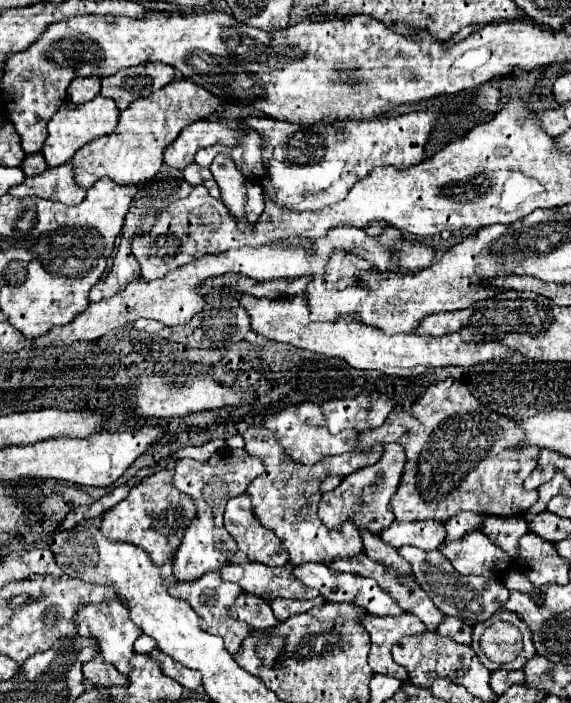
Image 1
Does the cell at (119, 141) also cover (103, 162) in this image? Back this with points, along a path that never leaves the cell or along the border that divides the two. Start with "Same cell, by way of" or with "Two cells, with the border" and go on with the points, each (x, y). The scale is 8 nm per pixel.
Same cell, by way of (109, 152)

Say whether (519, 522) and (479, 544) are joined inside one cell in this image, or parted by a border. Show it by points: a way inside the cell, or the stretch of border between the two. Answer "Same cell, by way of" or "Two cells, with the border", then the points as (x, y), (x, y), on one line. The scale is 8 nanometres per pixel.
Two cells, with the border (480, 529), (497, 547), (500, 547), (506, 553), (512, 564)

